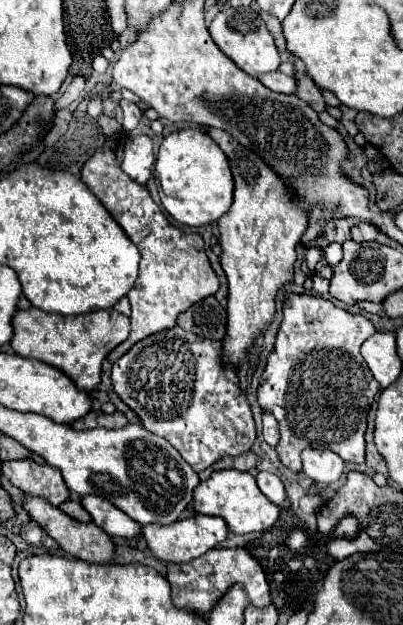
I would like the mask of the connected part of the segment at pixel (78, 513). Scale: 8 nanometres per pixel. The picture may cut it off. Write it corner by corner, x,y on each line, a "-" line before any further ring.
72,498
72,500
66,500
64,504
60,504
60,510
66,512
68,516
72,516
74,520
80,520
80,522
90,522
90,514
84,510
84,506
80,504
78,498

